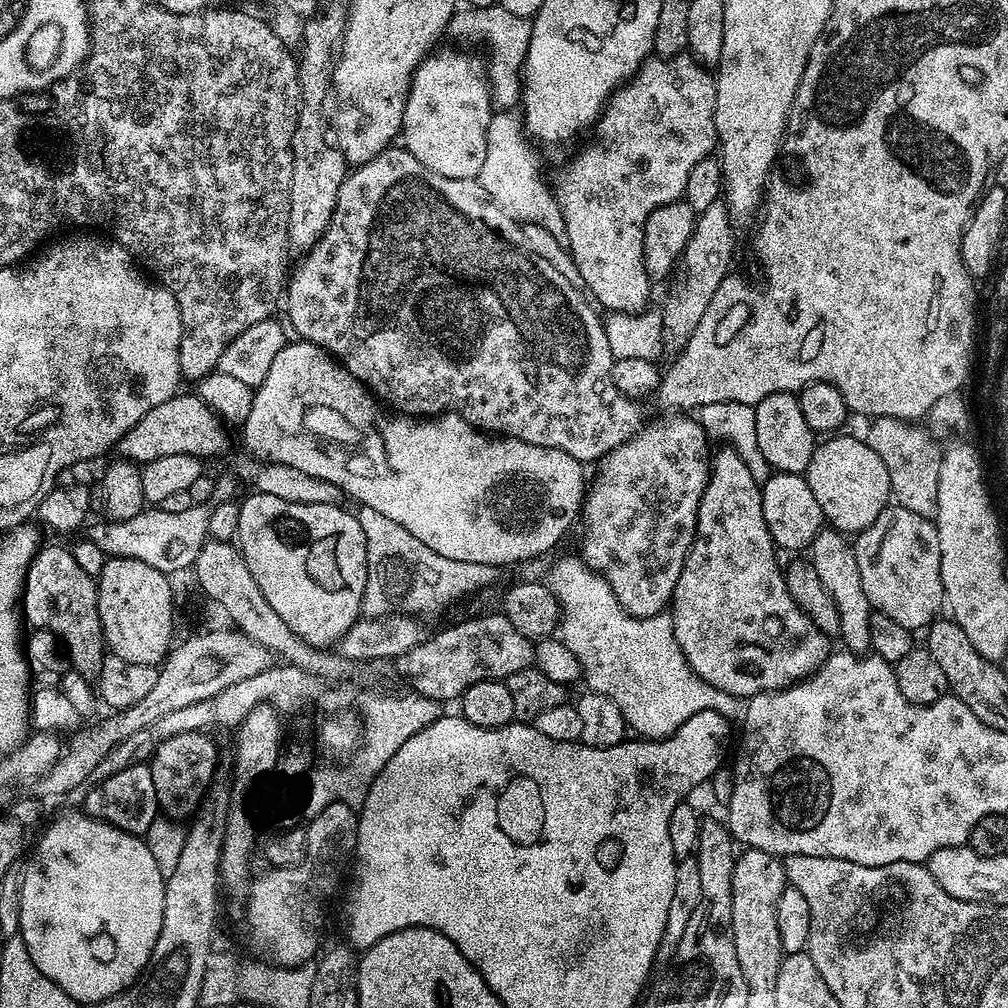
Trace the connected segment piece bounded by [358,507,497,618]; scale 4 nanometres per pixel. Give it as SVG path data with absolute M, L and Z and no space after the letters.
M361 507L358 512L362 534L366 534L366 558L368 577L362 594L361 613L370 618L391 616L394 610L411 610L413 613L440 612L455 600L484 588L496 580L497 569L491 564L478 562L454 562L454 558L442 558L430 546L418 542L410 530L398 526L386 514Z

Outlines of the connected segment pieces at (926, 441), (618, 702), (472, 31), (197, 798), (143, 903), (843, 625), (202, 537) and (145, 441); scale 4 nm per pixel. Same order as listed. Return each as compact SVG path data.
M875 417L869 424L864 441L884 461L895 503L906 510L914 510L914 514L935 517L942 452L939 447L936 449L935 442L931 440L933 437L927 431L924 433L919 423L898 418Z
M576 554L566 556L558 561L557 564L549 570L546 583L554 594L554 598L560 603L558 639L564 643L566 650L570 650L570 654L574 654L574 658L578 658L583 683L588 683L587 687L593 692L606 694L606 698L610 698L614 702L614 706L618 706L618 710L622 710L622 718L624 719L625 725L636 730L641 738L646 740L664 740L668 736L673 736L687 720L694 718L694 714L702 714L702 710L714 710L718 714L722 714L722 718L726 718L730 722L744 721L746 718L746 710L748 709L748 700L743 696L726 694L726 690L718 690L714 686L710 686L710 682L698 678L698 674L692 672L692 668L686 662L686 658L678 646L678 638L674 638L674 626L672 625L671 615L661 614L651 616L650 618L638 618L637 616L630 615L630 613L624 611L624 607L620 605L618 598L614 598L614 590L610 590L610 584L598 575L597 572L586 567L583 559Z
M493 2L489 8L465 7L452 16L448 32L460 40L477 40L488 47L486 51L488 82L492 86L492 102L497 109L515 109L522 100L522 69L526 50L530 46L531 19L510 14L510 10Z
M208 732L174 734L155 748L150 757L150 767L154 778L154 794L159 811L168 818L191 817L204 803L208 789L217 779L216 744Z
M72 810L40 836L20 878L20 930L34 966L80 1006L91 1006L126 991L148 965L162 930L164 881L154 854L141 837Z
M831 526L821 528L819 534L810 545L810 563L814 566L814 574L822 578L822 586L826 586L826 594L834 602L838 610L838 640L841 640L847 651L864 654L871 649L870 614L874 610L866 598L866 590L862 590L862 577L858 574L858 558L855 547L849 537Z
M193 503L190 510L177 512L162 506L148 506L143 512L134 514L134 518L96 524L86 536L103 550L105 557L138 558L138 562L146 562L146 566L154 566L154 570L165 574L184 572L195 565L202 546L210 539L211 513L211 503Z
M195 394L171 396L166 402L154 406L149 410L126 434L121 438L118 452L123 459L143 466L155 459L163 458L170 454L188 454L199 458L206 456L220 456L228 448L228 432L223 420L217 416L206 402L202 402Z

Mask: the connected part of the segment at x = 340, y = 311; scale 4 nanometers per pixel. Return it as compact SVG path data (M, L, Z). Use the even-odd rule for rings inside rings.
M393 146L389 148L388 151L382 153L381 156L376 156L375 159L370 162L353 167L351 171L349 171L348 175L344 177L342 186L338 190L338 202L334 206L334 214L330 218L328 229L326 229L324 235L320 237L319 242L315 244L308 253L306 253L306 258L301 259L304 261L302 261L296 269L293 267L290 275L287 277L286 300L288 296L289 320L287 320L287 323L290 325L290 328L290 323L292 323L293 330L297 332L295 335L299 337L299 339L307 340L309 344L317 344L318 347L325 348L330 355L336 357L336 359L343 364L346 371L350 374L354 374L354 378L358 378L362 381L369 392L379 397L385 405L393 404L393 406L396 407L393 409L395 409L397 413L406 416L431 418L433 416L441 415L442 410L451 410L466 422L470 422L474 427L489 434L513 436L515 440L530 442L534 446L550 446L551 448L557 448L566 454L570 454L570 458L574 458L581 462L589 462L588 460L599 462L605 455L607 455L608 452L614 450L616 447L622 446L623 443L626 443L628 439L635 436L637 432L645 427L646 418L644 418L644 412L638 405L636 405L639 403L637 403L633 397L625 396L623 392L618 390L618 386L613 382L611 375L604 374L604 376L600 376L600 367L604 367L604 370L611 369L614 360L611 355L606 354L605 349L602 347L602 320L601 317L596 317L597 309L589 303L586 299L585 293L581 291L579 287L568 282L566 278L562 278L562 275L558 274L558 271L554 270L553 266L550 266L550 264L546 262L545 258L540 258L536 254L529 252L526 247L521 246L519 243L516 245L514 241L507 240L502 233L495 232L495 230L492 229L511 229L513 224L512 220L508 218L506 214L498 208L498 206L492 203L477 179L463 180L462 178L446 178L442 174L438 174L434 170L430 170L426 166L422 166L422 162L418 162L418 158L414 158L414 154L410 154L407 148L403 146Z

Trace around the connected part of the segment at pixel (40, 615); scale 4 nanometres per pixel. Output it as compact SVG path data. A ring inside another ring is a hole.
M52 544L36 553L24 579L22 616L33 629L44 628L57 636L68 654L71 671L85 678L99 677L106 645L96 605L96 580L78 566L71 547Z

